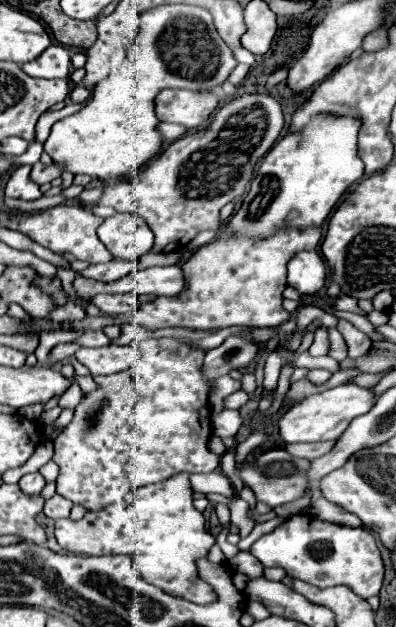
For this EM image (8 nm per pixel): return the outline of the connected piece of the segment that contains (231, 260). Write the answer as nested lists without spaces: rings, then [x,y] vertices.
[[[276,228],[268,238],[228,236],[200,246],[186,262],[184,292],[176,296],[160,296],[140,304],[134,310],[134,322],[146,330],[184,326],[184,328],[274,328],[290,318],[282,308],[282,292],[286,284],[286,262],[300,250],[314,250],[320,242],[320,228]]]

